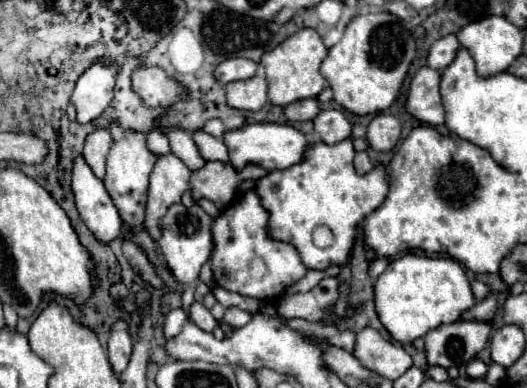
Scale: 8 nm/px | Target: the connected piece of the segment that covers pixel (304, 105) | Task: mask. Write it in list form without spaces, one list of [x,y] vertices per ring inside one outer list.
[[[306,98],[306,100],[298,100],[292,102],[284,108],[284,114],[290,122],[298,122],[298,120],[314,120],[320,112],[318,100],[316,98]]]

